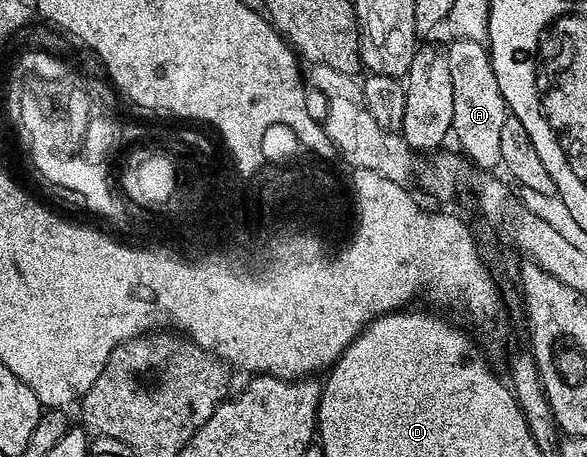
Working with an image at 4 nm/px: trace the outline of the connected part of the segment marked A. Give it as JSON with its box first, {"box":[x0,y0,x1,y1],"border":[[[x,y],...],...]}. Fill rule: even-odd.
{"box":[447,38,507,171],"border":[[[466,38],[453,40],[453,43],[447,46],[447,53],[451,64],[451,88],[455,92],[452,137],[457,137],[464,157],[474,167],[482,166],[482,171],[492,171],[492,166],[501,166],[499,135],[503,128],[503,120],[507,117],[505,97],[503,92],[499,92],[499,80],[495,80],[493,61],[489,59],[485,42]]]}

